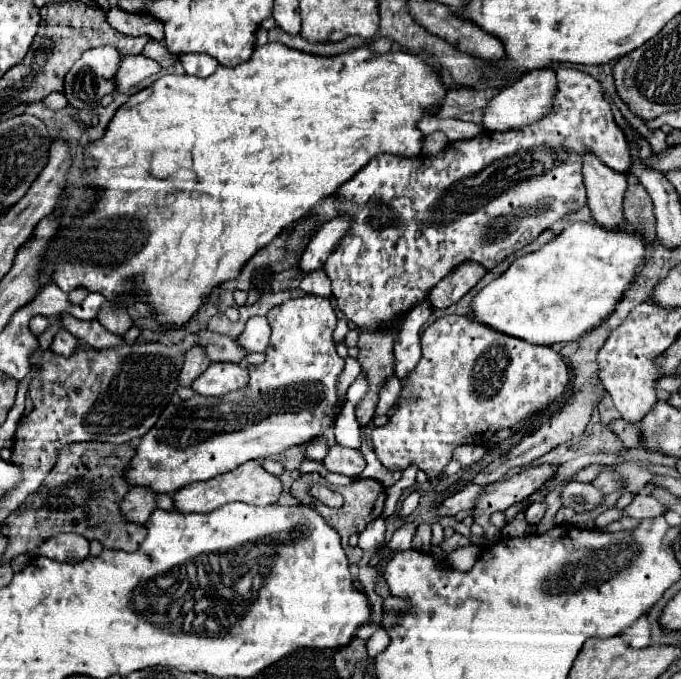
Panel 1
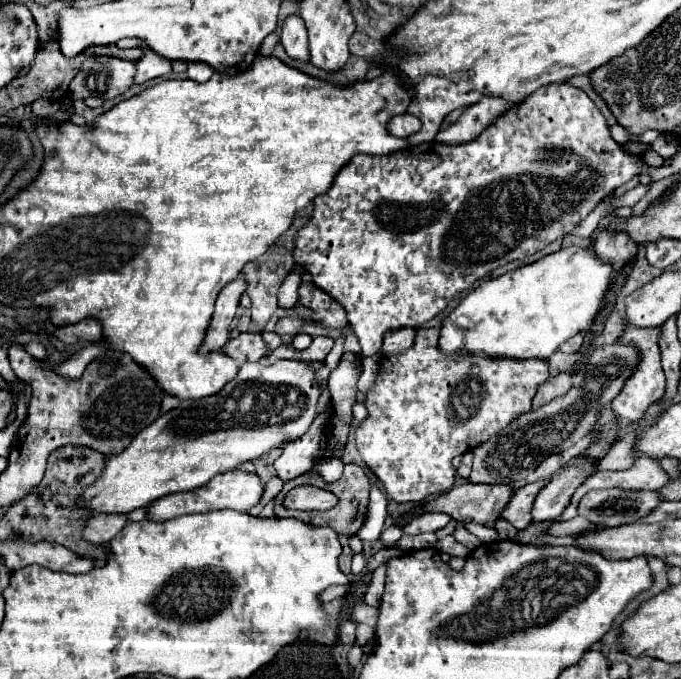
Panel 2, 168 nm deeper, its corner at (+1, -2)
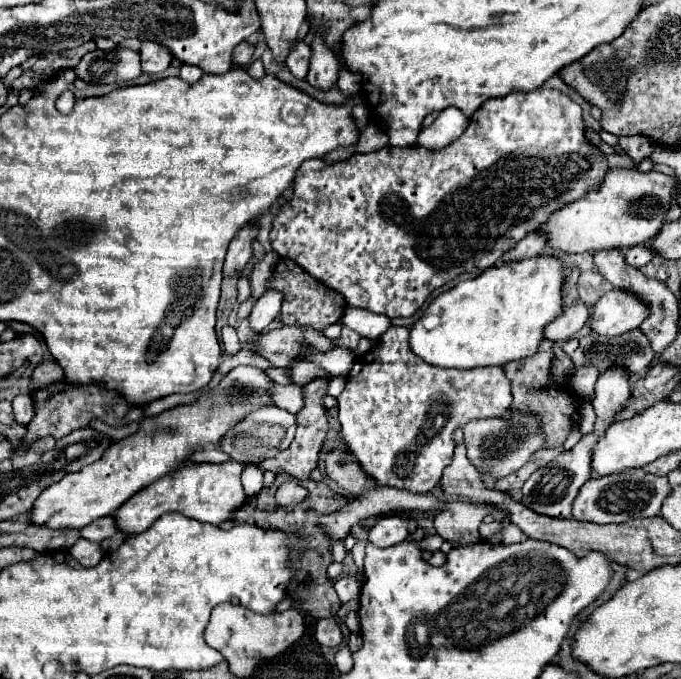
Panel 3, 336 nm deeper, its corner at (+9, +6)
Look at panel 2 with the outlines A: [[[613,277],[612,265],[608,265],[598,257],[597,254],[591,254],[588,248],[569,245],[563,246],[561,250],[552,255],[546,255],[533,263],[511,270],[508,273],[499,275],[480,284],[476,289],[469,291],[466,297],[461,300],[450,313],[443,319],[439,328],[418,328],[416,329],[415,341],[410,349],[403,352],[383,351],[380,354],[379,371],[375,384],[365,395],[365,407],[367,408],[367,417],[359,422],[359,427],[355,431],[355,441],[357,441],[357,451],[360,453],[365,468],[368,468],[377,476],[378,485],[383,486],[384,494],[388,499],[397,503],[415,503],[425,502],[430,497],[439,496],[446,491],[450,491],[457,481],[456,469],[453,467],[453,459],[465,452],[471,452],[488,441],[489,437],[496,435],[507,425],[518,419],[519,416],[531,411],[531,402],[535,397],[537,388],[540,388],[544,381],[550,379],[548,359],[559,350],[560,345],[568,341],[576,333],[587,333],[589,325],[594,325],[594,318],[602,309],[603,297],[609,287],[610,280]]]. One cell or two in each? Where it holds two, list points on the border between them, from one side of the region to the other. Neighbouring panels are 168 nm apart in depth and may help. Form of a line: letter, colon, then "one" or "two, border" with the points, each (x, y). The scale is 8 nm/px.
A: two, border (440, 329), (436, 344), (447, 355), (471, 354), (491, 359), (541, 358), (546, 361)

